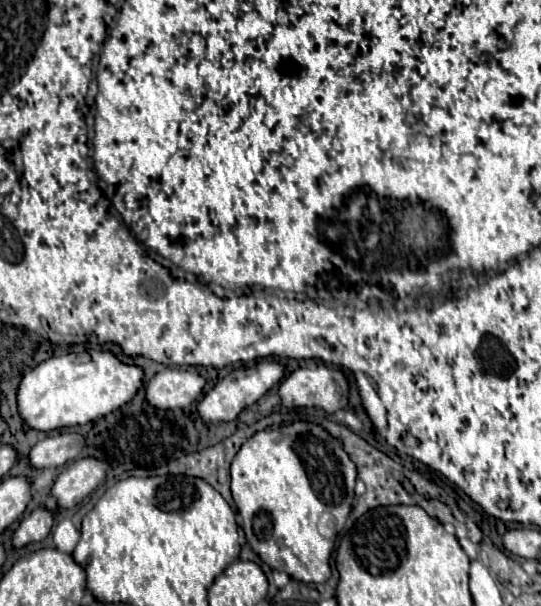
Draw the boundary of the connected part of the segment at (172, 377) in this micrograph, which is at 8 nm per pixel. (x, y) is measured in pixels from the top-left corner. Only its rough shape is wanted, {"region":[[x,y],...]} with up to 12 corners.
{"region":[[167,367],[147,383],[157,409],[183,409],[197,401],[205,377]]}

